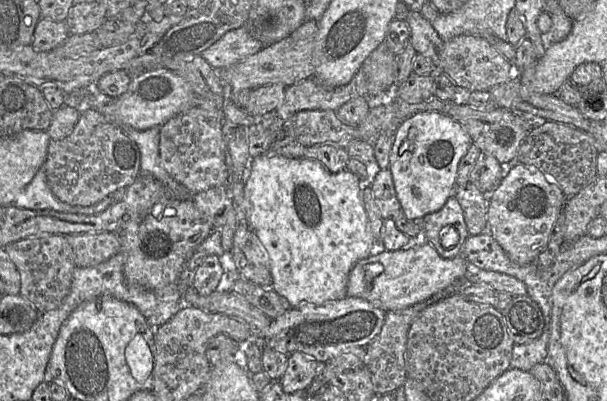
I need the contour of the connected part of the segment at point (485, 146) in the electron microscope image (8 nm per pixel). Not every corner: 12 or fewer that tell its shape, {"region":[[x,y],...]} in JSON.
{"region":[[452,103],[480,152],[514,160],[528,132],[546,122],[502,107],[488,112]]}

